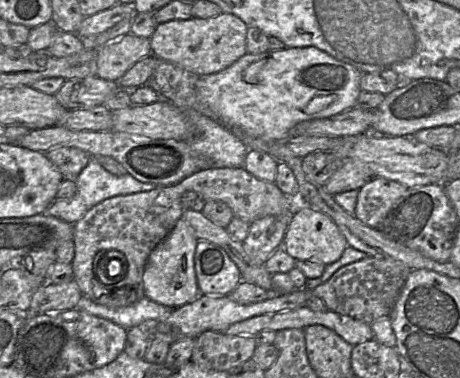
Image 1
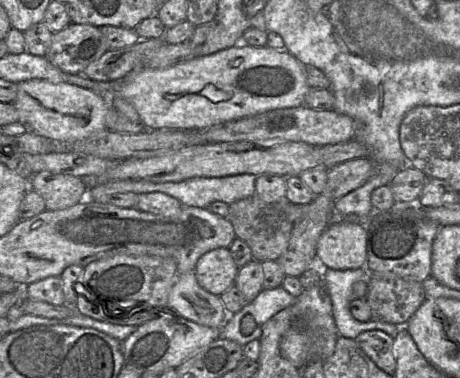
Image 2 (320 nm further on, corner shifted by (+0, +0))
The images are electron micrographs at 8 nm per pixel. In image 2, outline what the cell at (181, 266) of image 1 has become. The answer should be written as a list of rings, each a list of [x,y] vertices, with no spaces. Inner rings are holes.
[[[194,270],[177,276],[167,306],[190,321],[212,328],[221,328],[228,318],[220,297],[199,285]]]

